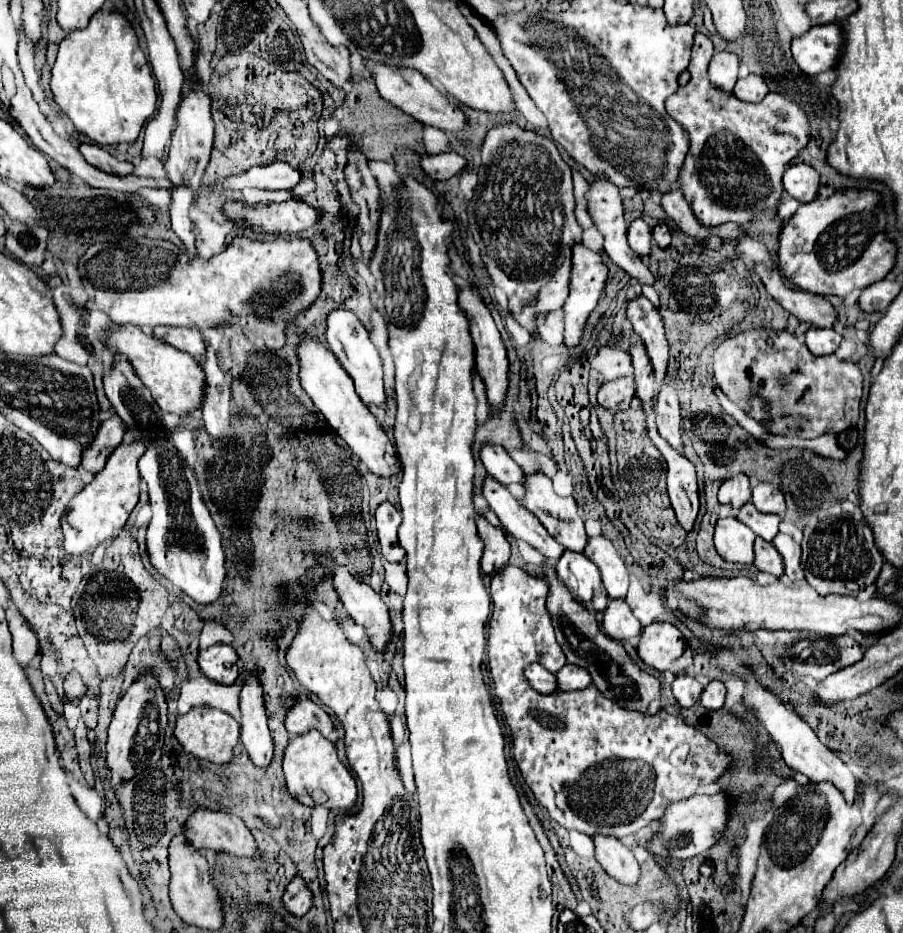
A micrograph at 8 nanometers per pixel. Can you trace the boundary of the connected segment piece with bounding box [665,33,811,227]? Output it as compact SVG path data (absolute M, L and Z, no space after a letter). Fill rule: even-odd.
M695 33L689 73L691 81L675 91L665 107L691 137L691 149L679 175L679 185L695 217L705 227L723 223L747 225L755 213L775 209L783 195L783 171L809 143L811 127L799 105L781 97L767 95L759 103L739 101L709 83L707 65L713 57L713 43L707 35Z

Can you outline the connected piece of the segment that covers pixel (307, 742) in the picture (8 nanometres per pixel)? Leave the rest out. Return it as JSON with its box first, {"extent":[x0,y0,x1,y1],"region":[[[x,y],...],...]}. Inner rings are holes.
{"extent":[283,731,357,809],"region":[[[309,731],[309,735],[301,735],[293,739],[285,751],[283,771],[287,779],[287,789],[293,799],[307,807],[325,807],[325,809],[351,809],[357,801],[357,783],[347,771],[347,767],[339,761],[335,745],[329,743],[319,731]]]}

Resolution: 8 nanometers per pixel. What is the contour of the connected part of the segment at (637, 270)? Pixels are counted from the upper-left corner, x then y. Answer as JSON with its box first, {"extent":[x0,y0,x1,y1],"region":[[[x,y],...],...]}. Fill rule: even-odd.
{"extent":[587,179,655,285],"region":[[[595,179],[595,183],[589,185],[587,201],[589,201],[589,215],[593,217],[597,229],[605,235],[603,251],[609,255],[609,259],[613,263],[617,263],[619,267],[623,267],[641,285],[653,285],[655,283],[655,275],[649,271],[647,265],[643,265],[641,257],[635,255],[631,251],[631,247],[627,245],[627,227],[625,227],[625,221],[623,221],[623,203],[621,203],[617,187],[613,187],[613,183],[601,183],[601,179]]]}

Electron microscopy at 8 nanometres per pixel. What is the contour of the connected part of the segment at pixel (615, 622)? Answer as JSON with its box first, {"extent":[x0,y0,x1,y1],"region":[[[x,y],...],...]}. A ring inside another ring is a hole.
{"extent":[603,599,643,641],"region":[[[623,599],[611,601],[603,613],[603,629],[615,641],[629,641],[639,637],[643,627],[637,617],[631,613],[629,605]]]}

